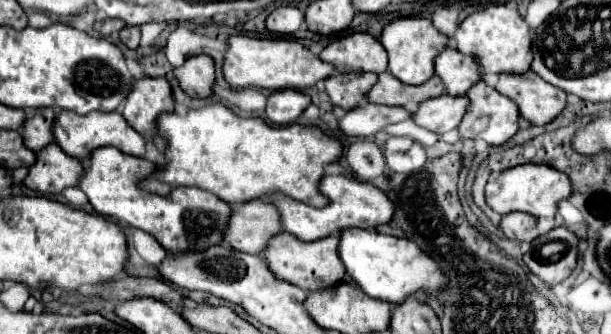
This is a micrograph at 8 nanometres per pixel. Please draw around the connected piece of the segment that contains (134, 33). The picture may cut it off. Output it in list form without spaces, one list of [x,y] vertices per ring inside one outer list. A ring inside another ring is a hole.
[[[126,26],[120,30],[120,40],[128,46],[128,48],[138,48],[140,44],[140,28],[138,26]]]

